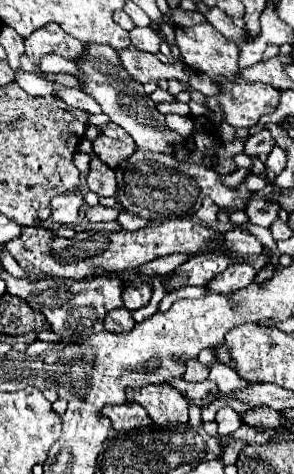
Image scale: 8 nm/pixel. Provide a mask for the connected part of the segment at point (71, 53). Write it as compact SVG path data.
M48 23L46 27L36 29L28 39L24 39L24 45L34 65L38 65L48 53L56 53L64 59L70 59L72 63L80 63L86 53L84 43L64 33L58 23Z

